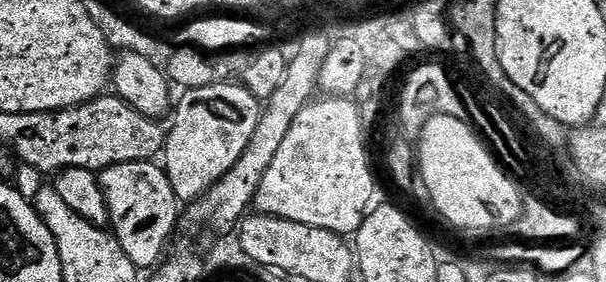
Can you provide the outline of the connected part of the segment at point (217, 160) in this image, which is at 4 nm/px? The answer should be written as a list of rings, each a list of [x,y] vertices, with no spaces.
[[[216,81],[204,87],[192,87],[178,96],[173,118],[167,131],[167,142],[161,152],[161,163],[173,185],[180,204],[190,205],[204,195],[245,153],[259,124],[260,100],[238,82]]]

